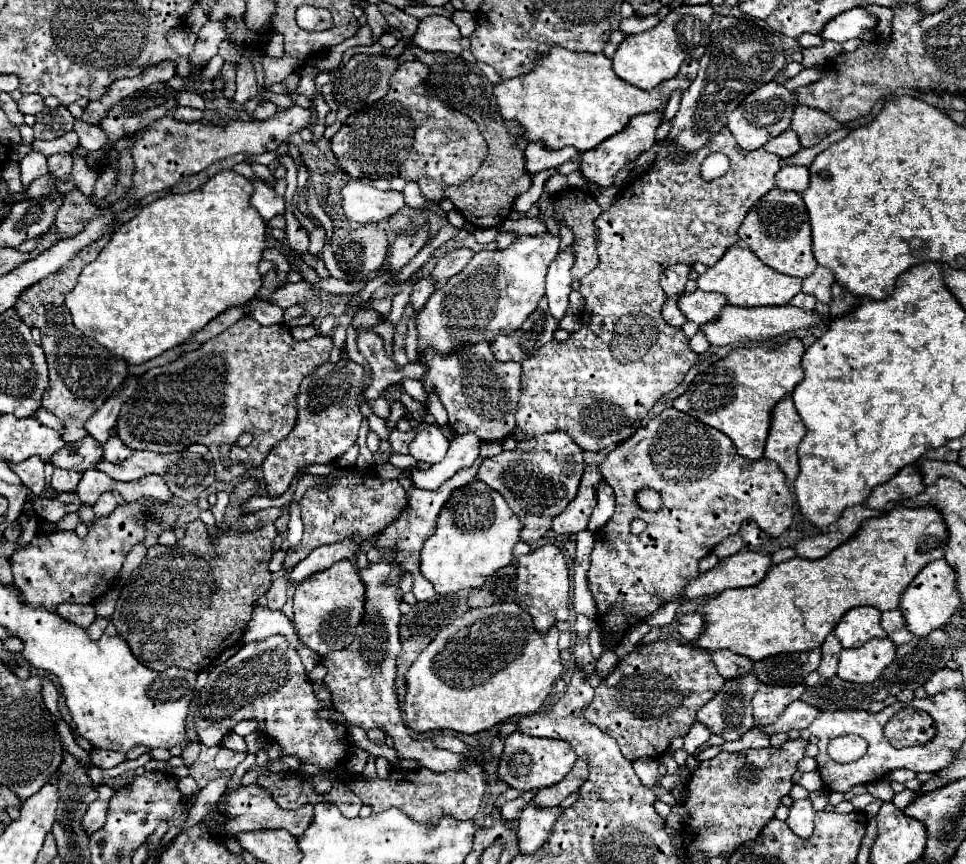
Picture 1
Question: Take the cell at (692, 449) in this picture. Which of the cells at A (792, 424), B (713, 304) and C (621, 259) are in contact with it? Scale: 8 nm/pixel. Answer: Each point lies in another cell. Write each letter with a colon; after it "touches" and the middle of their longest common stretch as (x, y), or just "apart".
A: touches (779, 468)
B: apart
C: touches (626, 439)

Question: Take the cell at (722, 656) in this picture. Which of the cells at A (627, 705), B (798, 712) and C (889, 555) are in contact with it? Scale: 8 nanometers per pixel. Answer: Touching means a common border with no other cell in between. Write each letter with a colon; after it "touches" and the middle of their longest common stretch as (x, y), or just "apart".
A: touches (716, 667)
B: apart
C: touches (733, 652)

